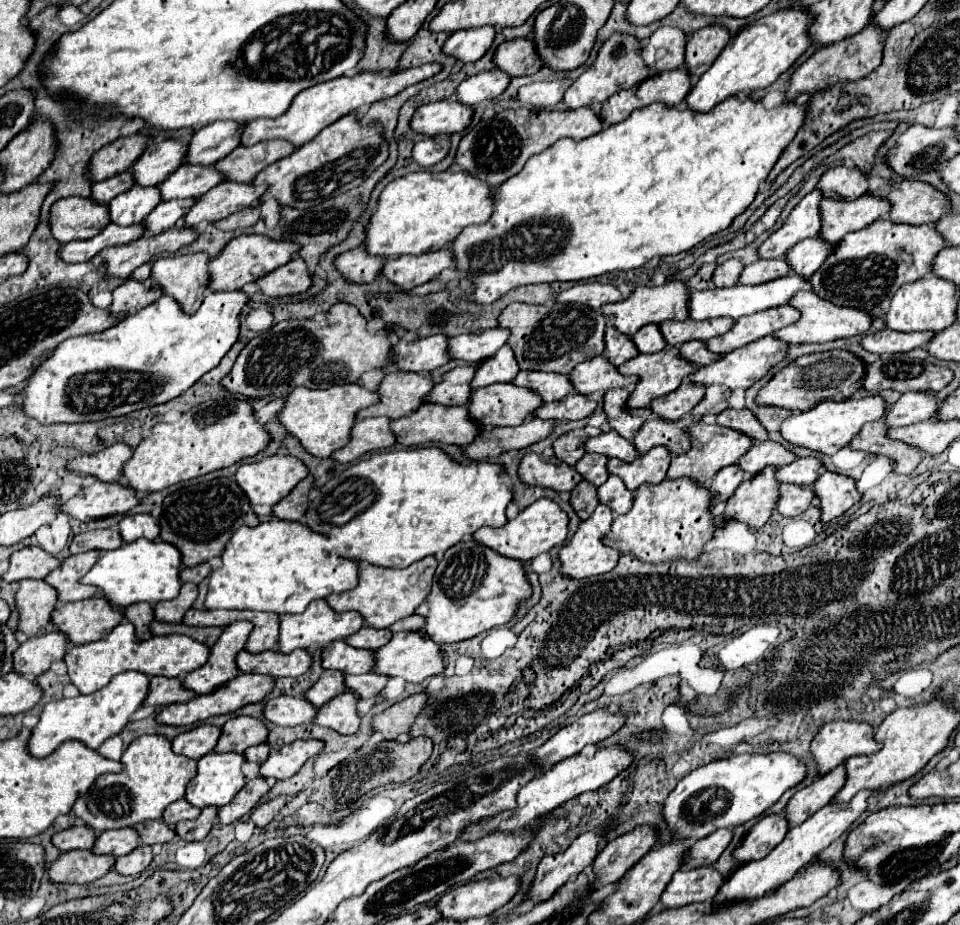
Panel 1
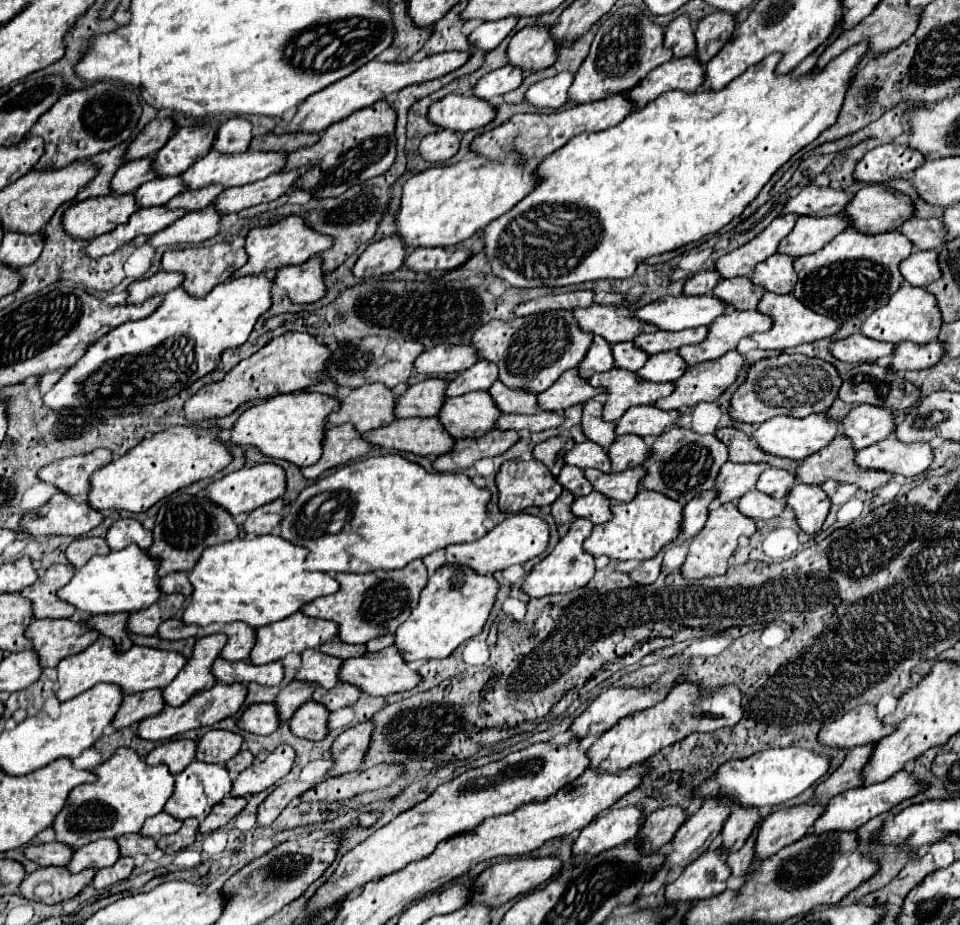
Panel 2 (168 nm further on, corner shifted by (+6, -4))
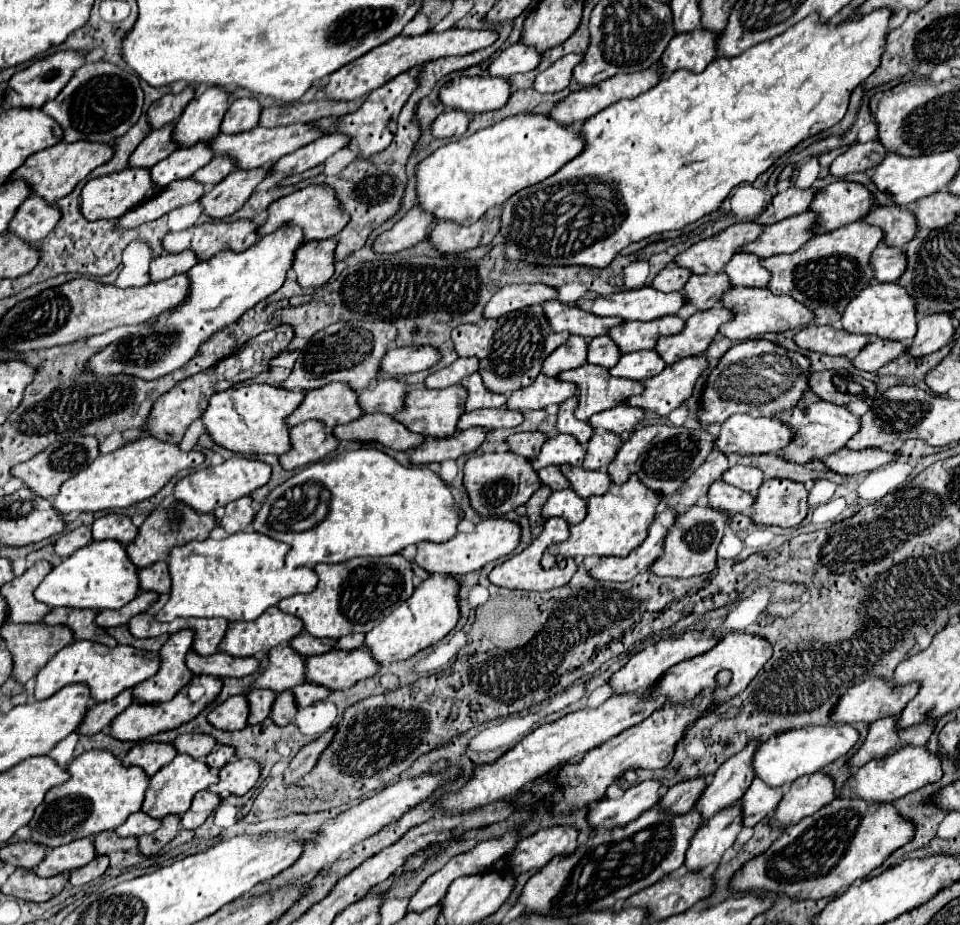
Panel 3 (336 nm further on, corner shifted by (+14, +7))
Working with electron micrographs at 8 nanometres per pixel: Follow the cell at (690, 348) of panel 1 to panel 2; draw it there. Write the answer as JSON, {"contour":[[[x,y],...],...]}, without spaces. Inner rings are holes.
{"contour":[[[662,352],[648,358],[648,362],[638,370],[638,376],[652,382],[676,382],[688,370],[686,360],[676,352]]]}

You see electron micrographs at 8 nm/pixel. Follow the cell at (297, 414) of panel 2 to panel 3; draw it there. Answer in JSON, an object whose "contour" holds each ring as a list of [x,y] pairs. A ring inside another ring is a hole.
{"contour":[[[272,385],[230,387],[226,391],[218,391],[210,397],[208,407],[204,409],[200,421],[204,423],[208,437],[216,445],[220,445],[232,453],[282,455],[290,449],[288,427],[286,427],[284,419],[300,405],[302,395],[304,395],[302,391],[286,391],[286,389],[272,387]]]}

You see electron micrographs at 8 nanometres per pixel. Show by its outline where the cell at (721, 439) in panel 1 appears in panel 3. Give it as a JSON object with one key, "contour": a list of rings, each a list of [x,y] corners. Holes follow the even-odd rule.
{"contour":[[[654,425],[654,427],[640,427],[632,433],[628,441],[624,441],[618,447],[618,453],[614,461],[608,465],[608,473],[614,485],[622,485],[630,473],[636,473],[638,479],[652,489],[654,493],[670,495],[678,491],[678,487],[690,477],[712,453],[714,449],[714,437],[704,431],[702,427],[690,431],[684,427],[666,427],[666,425]]]}

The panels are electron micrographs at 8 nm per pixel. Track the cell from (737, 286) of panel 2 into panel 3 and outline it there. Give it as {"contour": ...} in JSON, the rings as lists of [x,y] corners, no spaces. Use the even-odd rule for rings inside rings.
{"contour":[[[726,273],[692,275],[686,281],[682,295],[686,297],[686,303],[694,305],[698,311],[706,311],[706,309],[720,305],[720,297],[728,289],[730,289],[730,281],[728,281]]]}

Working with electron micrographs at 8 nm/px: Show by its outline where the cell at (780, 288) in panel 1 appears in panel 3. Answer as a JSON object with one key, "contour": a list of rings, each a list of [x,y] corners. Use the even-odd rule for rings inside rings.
{"contour":[[[646,285],[642,289],[598,295],[588,311],[598,317],[618,315],[624,321],[652,321],[664,315],[676,315],[680,307],[684,307],[682,293],[662,293]]]}

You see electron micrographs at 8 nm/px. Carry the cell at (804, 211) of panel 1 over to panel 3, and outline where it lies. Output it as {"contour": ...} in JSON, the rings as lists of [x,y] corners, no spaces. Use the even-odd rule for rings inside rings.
{"contour":[[[734,223],[718,235],[702,239],[686,251],[678,253],[674,263],[678,267],[690,269],[690,273],[694,275],[720,273],[724,265],[732,259],[736,249],[754,241],[762,233],[762,229],[764,227],[756,223]]]}

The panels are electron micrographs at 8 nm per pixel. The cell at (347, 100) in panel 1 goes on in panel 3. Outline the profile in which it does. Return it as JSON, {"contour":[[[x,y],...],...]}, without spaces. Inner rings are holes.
{"contour":[[[446,29],[440,33],[428,31],[424,35],[416,35],[416,37],[404,37],[398,35],[392,41],[388,41],[386,45],[380,45],[378,49],[374,49],[374,53],[366,53],[362,57],[358,57],[358,61],[352,61],[350,65],[338,69],[338,73],[332,73],[328,77],[328,85],[322,87],[322,91],[326,93],[328,99],[336,99],[336,101],[350,101],[350,99],[358,99],[368,95],[370,91],[382,87],[384,83],[388,83],[390,79],[394,79],[396,75],[400,75],[402,71],[408,71],[412,67],[424,65],[426,61],[436,61],[440,57],[450,57],[450,55],[468,55],[474,53],[478,49],[484,49],[488,45],[492,45],[498,39],[498,33],[492,29]]]}

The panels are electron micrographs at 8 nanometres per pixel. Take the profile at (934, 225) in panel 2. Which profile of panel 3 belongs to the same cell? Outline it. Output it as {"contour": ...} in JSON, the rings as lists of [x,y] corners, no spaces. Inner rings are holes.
{"contour":[[[874,207],[862,221],[876,225],[884,231],[884,243],[888,247],[902,249],[914,235],[916,235],[916,223],[914,215],[908,209],[900,207]]]}

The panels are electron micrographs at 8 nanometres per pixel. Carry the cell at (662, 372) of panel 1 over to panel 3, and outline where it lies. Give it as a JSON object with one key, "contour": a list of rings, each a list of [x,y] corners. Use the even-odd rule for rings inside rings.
{"contour":[[[590,363],[570,369],[566,373],[558,373],[556,379],[570,381],[578,387],[578,409],[574,411],[574,417],[578,417],[580,421],[586,421],[592,415],[612,409],[624,399],[642,393],[640,381],[612,377],[608,369]]]}

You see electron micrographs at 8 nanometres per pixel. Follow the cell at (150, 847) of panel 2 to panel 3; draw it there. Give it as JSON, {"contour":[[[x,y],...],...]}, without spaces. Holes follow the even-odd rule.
{"contour":[[[114,831],[94,835],[92,843],[94,843],[94,849],[98,855],[110,855],[114,851],[130,851],[130,849],[138,847],[136,837],[118,837]]]}

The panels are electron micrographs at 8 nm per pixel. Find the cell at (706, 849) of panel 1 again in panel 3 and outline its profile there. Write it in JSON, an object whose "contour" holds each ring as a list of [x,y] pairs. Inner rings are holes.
{"contour":[[[754,777],[750,789],[744,793],[740,801],[744,813],[744,825],[754,827],[758,821],[772,815],[782,797],[784,797],[782,787],[768,787],[764,781],[758,781],[758,777]]]}

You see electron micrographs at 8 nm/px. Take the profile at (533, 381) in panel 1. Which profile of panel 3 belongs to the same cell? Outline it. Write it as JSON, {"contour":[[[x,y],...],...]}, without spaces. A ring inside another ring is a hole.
{"contour":[[[478,373],[464,377],[460,381],[460,385],[468,391],[468,397],[466,397],[466,403],[464,403],[466,411],[474,411],[474,409],[480,409],[480,407],[504,407],[506,399],[508,399],[506,395],[496,395],[496,393],[486,391]]]}

